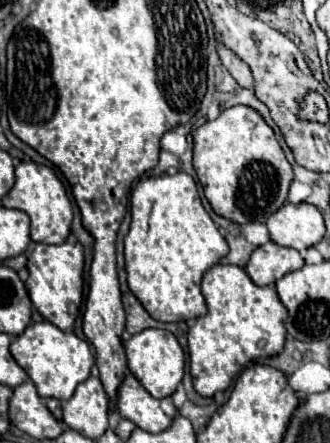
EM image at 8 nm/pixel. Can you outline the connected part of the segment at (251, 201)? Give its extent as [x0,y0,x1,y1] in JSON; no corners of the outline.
[192,106,294,226]

